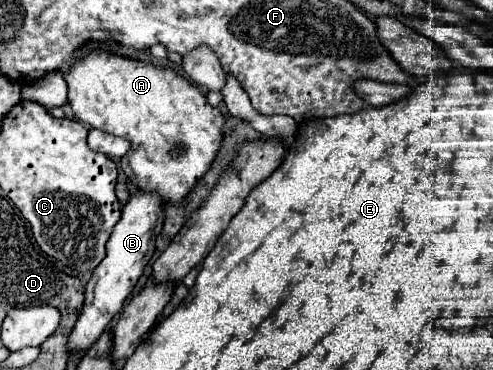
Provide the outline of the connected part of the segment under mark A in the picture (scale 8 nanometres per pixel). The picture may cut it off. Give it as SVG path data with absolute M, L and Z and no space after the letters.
M95 49L81 57L67 73L63 73L63 77L67 81L69 105L81 123L129 139L131 151L121 157L121 169L135 187L155 191L163 197L163 201L179 203L193 189L197 179L203 177L211 167L215 153L221 147L225 117L217 107L207 103L203 91L195 83L181 77L171 67Z

